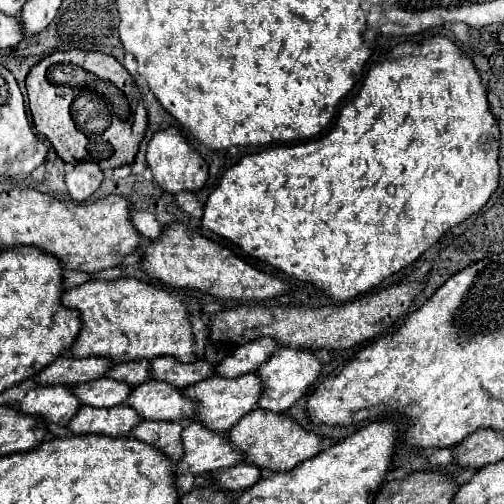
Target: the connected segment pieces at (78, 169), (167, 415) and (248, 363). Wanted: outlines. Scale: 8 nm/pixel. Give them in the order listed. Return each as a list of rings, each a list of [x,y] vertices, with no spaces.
[[[76,163],[66,173],[66,187],[76,203],[86,201],[102,183],[104,175],[96,163]]]
[[[156,379],[134,387],[128,405],[132,405],[144,419],[152,421],[192,421],[192,415],[196,413],[196,405],[190,397],[184,397],[184,391]]]
[[[260,337],[248,345],[242,345],[238,349],[234,349],[222,363],[220,363],[220,373],[216,375],[224,375],[224,377],[238,377],[244,373],[252,373],[256,371],[260,365],[264,365],[270,355],[280,349],[278,341],[272,337]]]

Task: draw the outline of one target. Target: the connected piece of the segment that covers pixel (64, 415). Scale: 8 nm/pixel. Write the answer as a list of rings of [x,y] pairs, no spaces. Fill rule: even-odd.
[[[36,383],[20,401],[20,411],[40,415],[48,425],[68,425],[78,409],[80,401],[70,385]]]

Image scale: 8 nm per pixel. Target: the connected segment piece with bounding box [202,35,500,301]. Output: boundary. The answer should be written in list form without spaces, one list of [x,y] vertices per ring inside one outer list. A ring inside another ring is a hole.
[[[428,35],[424,37],[424,43],[410,43],[404,41],[396,45],[390,53],[384,55],[383,60],[370,67],[364,85],[360,93],[342,107],[336,127],[320,137],[298,145],[278,145],[268,147],[260,153],[252,153],[242,157],[234,167],[230,167],[222,179],[220,185],[212,191],[204,205],[204,217],[202,225],[214,231],[216,235],[226,237],[228,241],[240,245],[246,255],[262,259],[276,269],[282,269],[284,273],[300,279],[310,281],[318,291],[324,295],[336,299],[336,301],[348,301],[376,285],[380,285],[388,275],[408,267],[412,261],[416,261],[428,247],[432,247],[452,225],[458,225],[466,221],[470,215],[478,213],[486,201],[492,197],[492,193],[498,189],[500,173],[498,173],[498,153],[500,153],[500,129],[494,113],[490,111],[490,103],[486,97],[486,87],[472,63],[472,59],[462,51],[458,43],[444,35]]]

